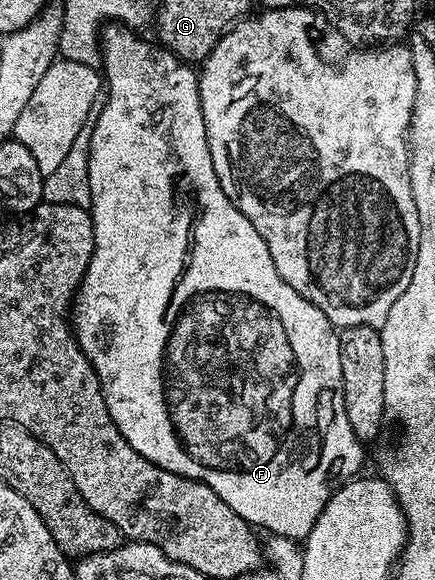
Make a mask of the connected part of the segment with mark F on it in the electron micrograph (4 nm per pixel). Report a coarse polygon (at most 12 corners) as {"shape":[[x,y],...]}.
{"shape":[[99,31],[70,307],[118,432],[303,540],[340,336],[222,192],[200,79]]}

